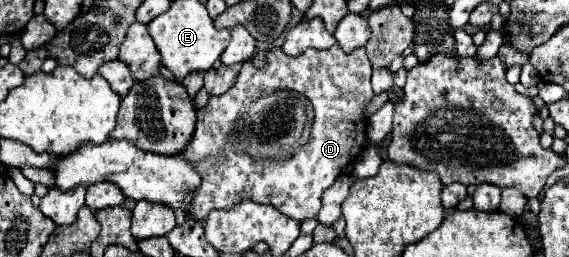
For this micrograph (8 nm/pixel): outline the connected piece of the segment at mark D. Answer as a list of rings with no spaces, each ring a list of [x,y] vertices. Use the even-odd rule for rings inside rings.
[[[332,45],[324,51],[308,49],[298,57],[288,57],[280,47],[270,47],[266,49],[262,67],[256,67],[252,59],[244,61],[234,87],[230,87],[224,95],[210,97],[208,105],[198,111],[190,145],[180,151],[180,157],[184,157],[202,175],[200,187],[190,193],[192,199],[188,215],[204,221],[212,209],[228,209],[240,205],[242,201],[254,201],[274,205],[280,213],[296,221],[314,219],[320,211],[322,193],[368,145],[364,107],[374,97],[370,77],[372,67],[366,51],[356,49],[352,53],[344,53],[340,45]],[[278,89],[292,89],[310,99],[316,117],[312,121],[312,137],[308,145],[300,147],[298,155],[286,161],[256,161],[244,153],[238,153],[238,161],[226,161],[234,149],[228,135],[238,117],[244,115],[246,107],[256,101],[262,91],[272,93]]]

